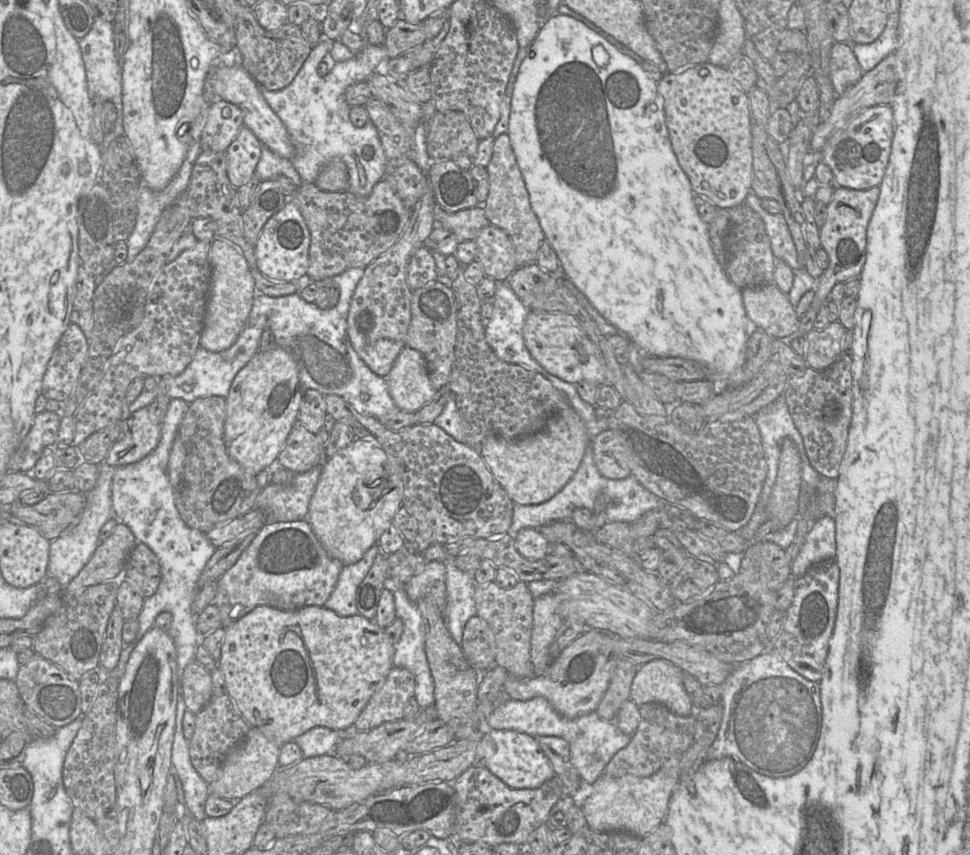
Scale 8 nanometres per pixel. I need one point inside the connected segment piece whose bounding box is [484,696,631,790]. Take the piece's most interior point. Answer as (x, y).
(593, 741)

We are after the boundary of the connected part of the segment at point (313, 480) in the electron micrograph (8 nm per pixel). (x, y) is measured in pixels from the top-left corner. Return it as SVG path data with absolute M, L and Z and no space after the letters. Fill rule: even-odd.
M316 465L307 472L294 474L288 485L269 484L261 490L252 509L262 509L267 513L268 522L292 522L305 520L309 504L315 491L323 465Z

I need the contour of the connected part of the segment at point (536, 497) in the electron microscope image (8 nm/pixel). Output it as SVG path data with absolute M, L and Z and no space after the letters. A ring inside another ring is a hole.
M567 406L556 411L542 431L516 440L490 436L479 453L513 503L540 504L552 498L572 478L589 442L581 417L572 406Z

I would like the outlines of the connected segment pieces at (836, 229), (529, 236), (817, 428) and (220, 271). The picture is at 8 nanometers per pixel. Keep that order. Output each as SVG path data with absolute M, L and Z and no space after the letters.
M879 186L867 190L845 187L834 189L832 198L827 205L826 221L820 228L820 243L828 255L829 265L816 281L813 289L815 297L810 307L819 310L830 300L829 294L834 285L859 278L866 261L868 224L876 207L879 194Z
M508 134L495 138L492 158L486 169L489 190L482 207L489 224L500 228L512 241L518 268L536 263L538 251L545 242L545 235L532 210L525 181L511 148Z
M841 354L825 370L805 370L791 375L783 396L795 426L800 432L812 467L822 476L837 479L846 450L852 419L852 357Z
M214 238L210 243L210 285L204 313L200 347L210 352L221 352L230 348L244 328L257 290L251 269L240 248L223 238Z

